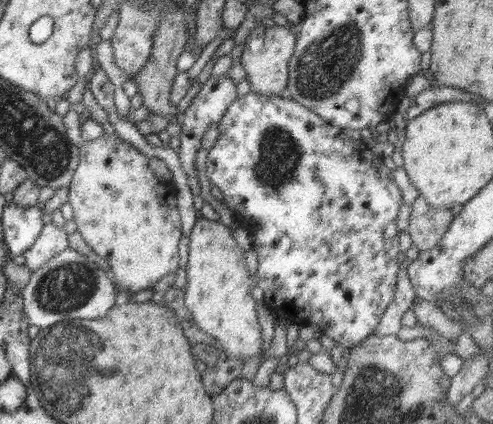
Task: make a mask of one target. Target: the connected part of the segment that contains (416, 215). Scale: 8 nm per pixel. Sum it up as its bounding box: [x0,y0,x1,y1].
[408,194,454,252]

